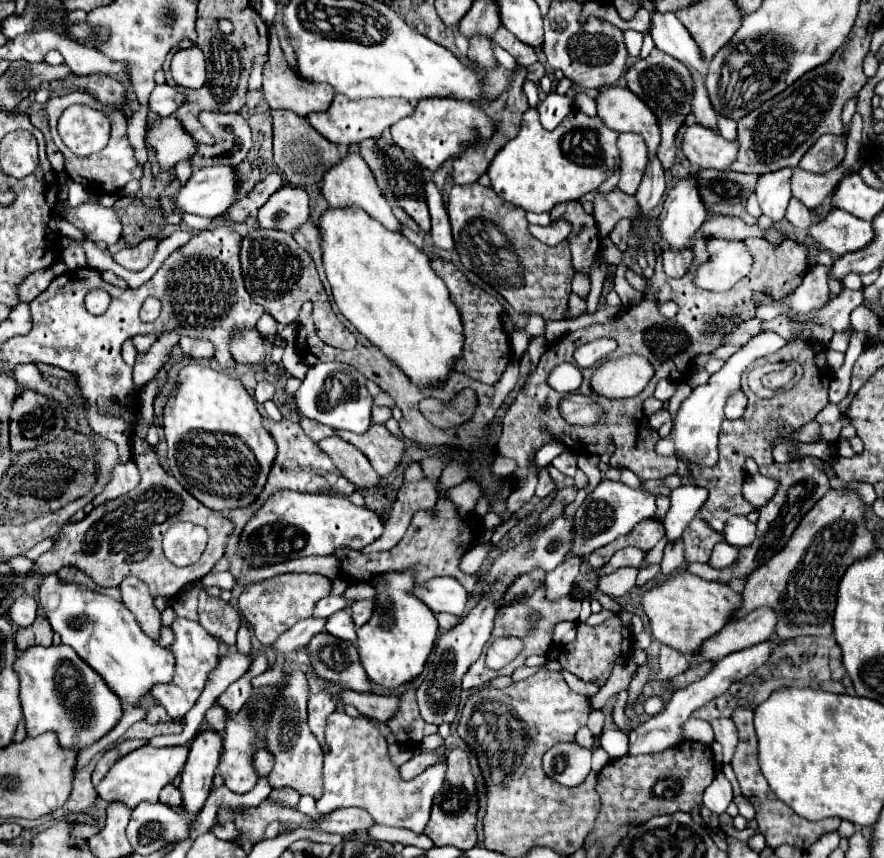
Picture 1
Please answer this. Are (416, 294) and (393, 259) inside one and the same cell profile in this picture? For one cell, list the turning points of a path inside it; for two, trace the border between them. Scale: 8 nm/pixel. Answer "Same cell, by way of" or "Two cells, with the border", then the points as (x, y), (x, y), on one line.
Same cell, by way of (398, 278)

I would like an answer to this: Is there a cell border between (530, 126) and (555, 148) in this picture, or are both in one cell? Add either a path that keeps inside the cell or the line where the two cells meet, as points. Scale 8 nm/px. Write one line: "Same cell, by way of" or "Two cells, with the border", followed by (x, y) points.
Same cell, by way of (544, 143)

